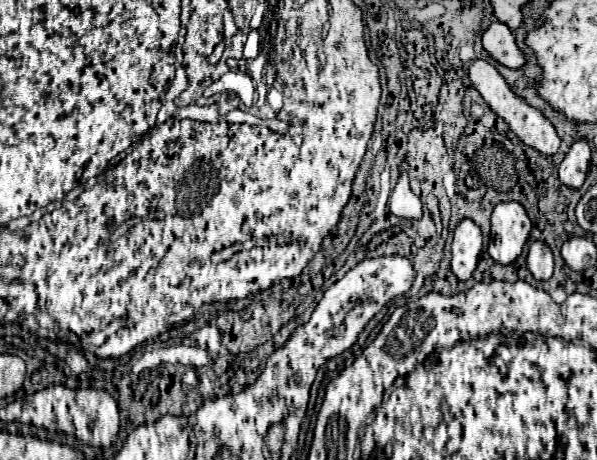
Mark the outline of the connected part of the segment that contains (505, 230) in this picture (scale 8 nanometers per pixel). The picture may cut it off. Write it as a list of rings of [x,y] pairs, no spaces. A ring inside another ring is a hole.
[[[517,201],[499,203],[493,209],[491,217],[489,255],[501,265],[513,263],[521,255],[523,245],[529,239],[531,227],[533,227],[531,219],[521,203]]]

